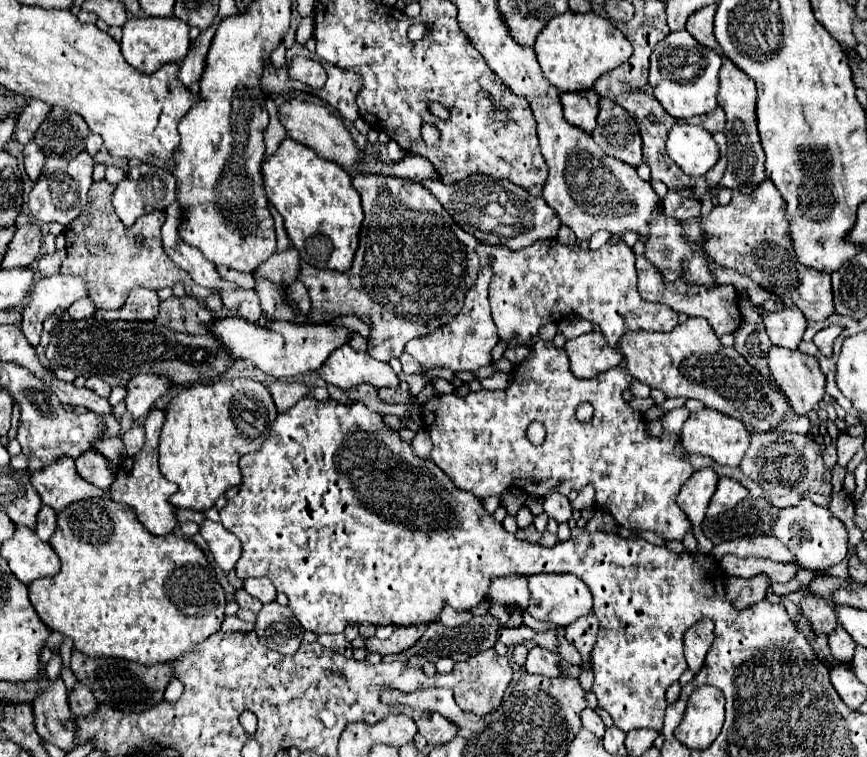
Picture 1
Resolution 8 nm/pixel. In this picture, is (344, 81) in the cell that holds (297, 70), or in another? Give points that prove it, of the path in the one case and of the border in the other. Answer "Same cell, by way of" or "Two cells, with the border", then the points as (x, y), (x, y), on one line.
Two cells, with the border (313, 89), (323, 88), (324, 84), (326, 83), (327, 72), (322, 63)

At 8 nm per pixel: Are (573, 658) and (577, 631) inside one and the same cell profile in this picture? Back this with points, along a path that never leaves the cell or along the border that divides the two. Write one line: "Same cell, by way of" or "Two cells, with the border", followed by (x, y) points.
Two cells, with the border (562, 628), (565, 639), (570, 641), (570, 644), (582, 655), (582, 666)

